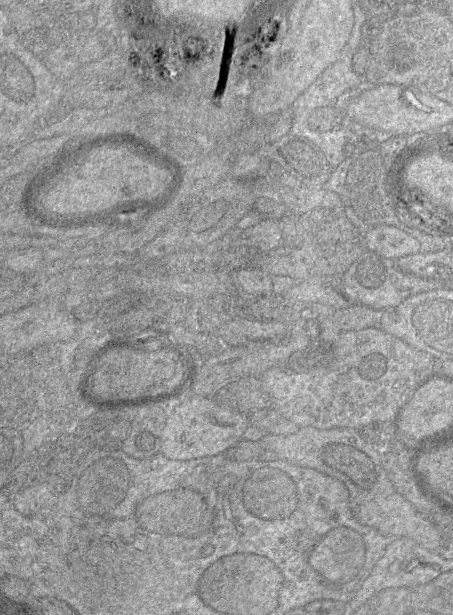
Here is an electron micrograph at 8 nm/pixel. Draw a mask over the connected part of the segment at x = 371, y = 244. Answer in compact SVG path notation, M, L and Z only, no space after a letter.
M390 225L370 227L363 236L362 243L366 250L392 260L416 254L420 250L417 239Z

